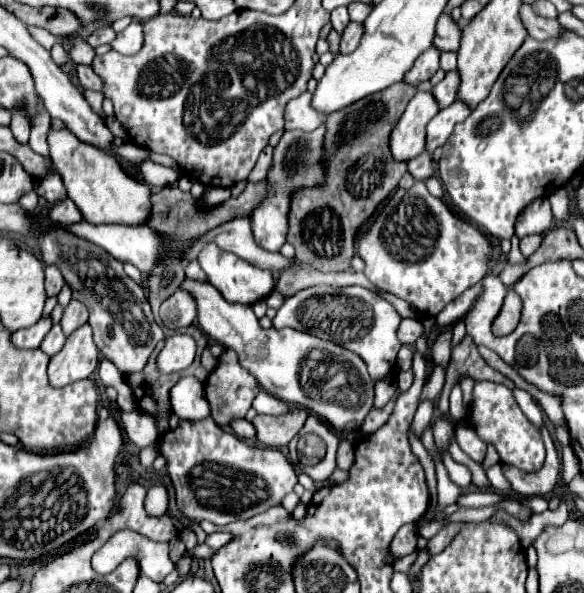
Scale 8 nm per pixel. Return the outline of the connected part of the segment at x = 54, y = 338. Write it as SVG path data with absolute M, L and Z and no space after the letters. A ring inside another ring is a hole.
M54 325L54 327L50 329L50 333L44 337L40 349L42 349L46 355L52 357L52 355L56 355L56 353L64 347L64 341L66 341L66 335L62 333L62 327L60 327L60 325Z

